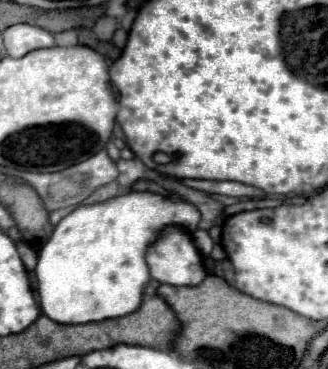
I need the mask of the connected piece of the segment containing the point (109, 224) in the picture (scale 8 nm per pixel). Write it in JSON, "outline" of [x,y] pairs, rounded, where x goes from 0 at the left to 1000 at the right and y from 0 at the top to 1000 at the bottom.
{"outline":[[[393,520],[296,553],[235,558],[168,612],[149,656],[119,688],[107,743],[119,759],[131,846],[180,878],[302,873],[412,846],[430,829],[442,775],[454,770],[454,726],[442,710],[442,683],[454,678],[454,661],[466,661],[466,650],[503,612],[558,612],[558,623],[595,629],[607,618],[607,596],[607,569],[582,547],[558,542],[546,526],[515,526],[509,537],[473,520]]]}

